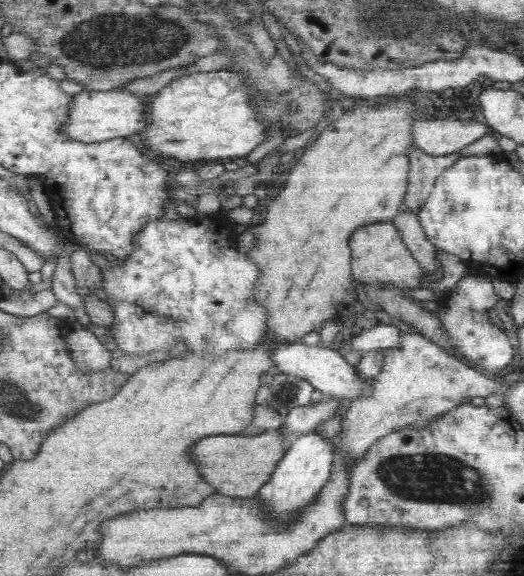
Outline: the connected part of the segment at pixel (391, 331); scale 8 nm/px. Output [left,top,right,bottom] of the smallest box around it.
[349,324,404,354]

